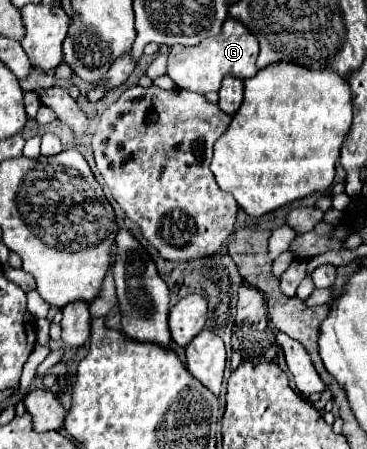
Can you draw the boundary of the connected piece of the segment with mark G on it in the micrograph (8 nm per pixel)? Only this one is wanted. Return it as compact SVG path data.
M228 17L218 35L204 39L196 47L170 47L166 75L180 89L208 93L208 91L218 91L226 75L232 75L238 79L252 77L258 71L256 57L258 57L258 39L238 19Z

